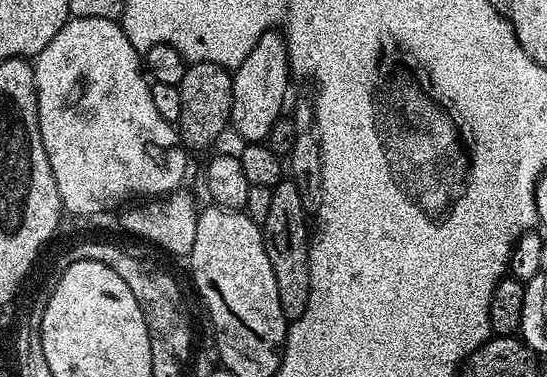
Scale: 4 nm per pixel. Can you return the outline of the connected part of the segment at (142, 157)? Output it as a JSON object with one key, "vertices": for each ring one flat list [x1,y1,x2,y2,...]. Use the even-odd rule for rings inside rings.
{"vertices":[[73,17,34,58,33,66,41,141,68,216,99,215,114,203,126,204,131,201,126,199,134,195,162,197,184,186,188,148,183,146,173,124,157,113,140,52,126,37,122,24,99,17]]}

